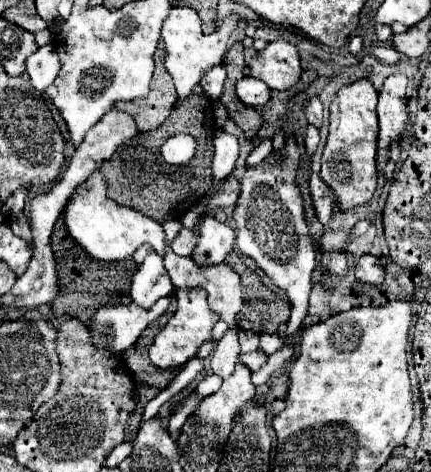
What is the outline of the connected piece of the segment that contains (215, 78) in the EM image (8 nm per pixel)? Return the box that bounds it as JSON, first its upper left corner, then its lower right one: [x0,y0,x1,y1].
[201,65,225,101]

